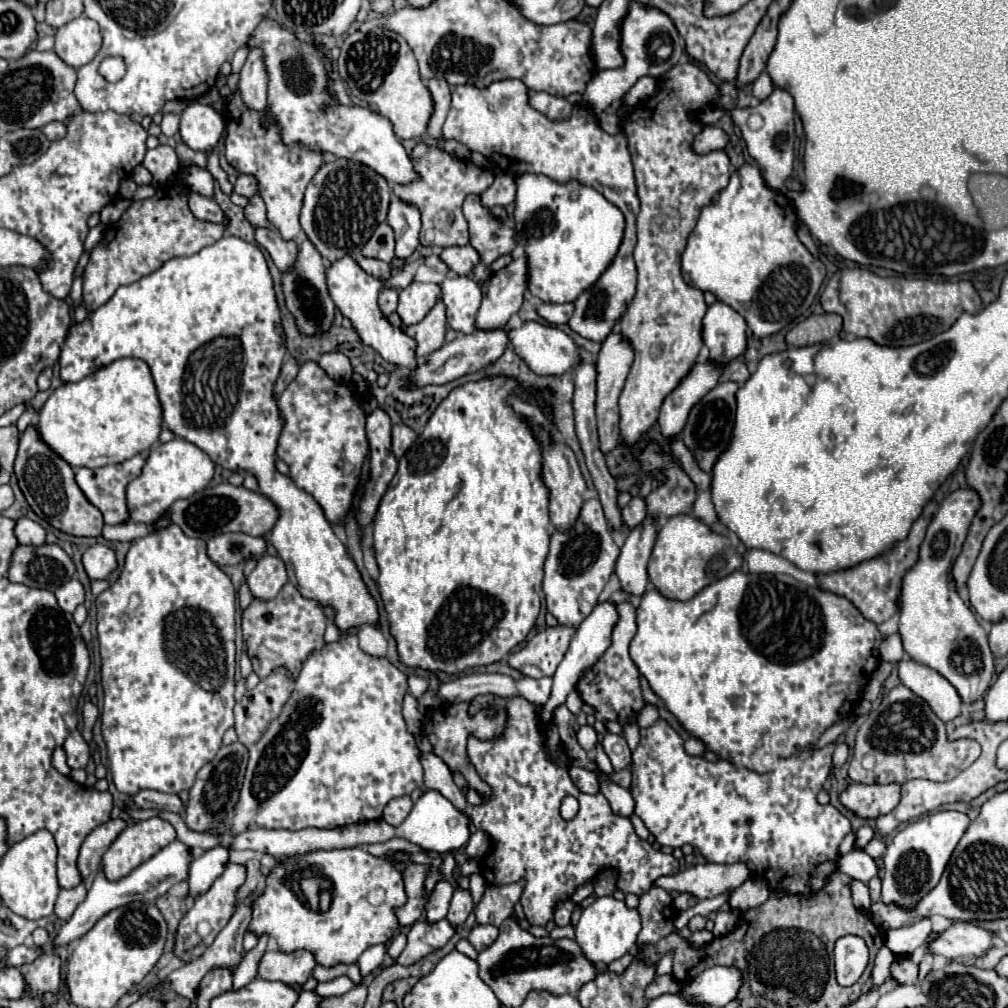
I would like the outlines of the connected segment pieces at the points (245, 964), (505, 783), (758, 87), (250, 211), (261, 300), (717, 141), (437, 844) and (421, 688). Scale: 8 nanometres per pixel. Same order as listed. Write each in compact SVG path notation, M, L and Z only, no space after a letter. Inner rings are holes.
M261 935L257 947L253 947L251 951L245 953L241 965L237 967L237 971L233 975L233 987L235 989L245 987L249 981L253 981L257 977L257 963L259 963L261 955L265 953L265 945L267 945L267 935Z
M507 699L507 715L509 715L509 725L507 725L503 737L493 739L493 741L469 739L469 747L467 747L469 759L471 759L471 763L475 765L477 773L481 775L481 779L483 779L483 781L491 787L491 791L493 791L491 797L489 797L489 801L487 801L485 805L473 807L473 811L471 811L471 821L473 821L473 825L475 825L477 829L485 831L485 833L493 839L493 851L491 851L487 857L481 859L481 873L483 873L483 877L485 877L487 881L493 881L493 883L495 883L495 873L497 873L497 885L509 885L509 883L515 883L515 881L519 881L519 879L525 879L525 889L523 889L523 893L521 893L521 907L523 907L523 913L525 913L525 917L527 917L527 921L529 921L531 925L541 925L541 927L545 927L545 925L553 919L555 905L557 905L559 901L563 901L563 899L569 899L569 897L573 895L573 891L575 891L579 885L591 881L593 875L597 875L597 871L601 871L603 867L615 867L615 869L619 871L617 887L619 887L621 891L625 891L625 893L635 893L635 895L641 895L643 891L647 891L647 887L651 887L659 877L663 877L663 875L675 875L675 873L679 871L679 861L677 861L673 855L663 853L663 851L657 851L657 849L651 847L651 843L639 839L637 833L635 833L635 829L633 829L633 825L631 825L631 821L629 821L627 817L621 817L621 815L613 813L611 807L609 807L609 803L607 803L607 799L605 799L603 795L583 795L581 791L577 791L577 787L571 783L571 779L569 779L569 775L567 775L569 763L567 763L567 757L565 757L565 755L561 757L559 763L551 763L551 761L547 759L547 753L545 753L545 737L543 737L545 733L539 731L539 729L541 729L541 725L539 725L539 715L537 715L537 709L535 709L531 703L527 703L525 699ZM565 795L573 795L573 797L579 801L579 813L577 813L571 821L565 821L565 819L559 815L559 805L561 805L561 801L563 801Z
M763 71L763 73L759 75L759 79L753 83L753 95L755 95L759 101L763 101L763 99L767 99L767 95L771 95L771 91L773 91L773 81L771 81L769 73Z
M259 195L251 197L247 207L243 209L245 213L245 219L253 225L253 227L265 227L265 229L271 229L271 223L267 219L267 213L265 213L265 203Z
M225 235L191 257L173 257L151 275L119 287L105 305L91 311L83 323L75 323L61 347L59 377L65 383L81 381L87 377L87 371L99 369L123 357L145 361L157 387L165 427L177 437L203 449L215 465L235 473L243 471L255 475L259 493L277 507L279 519L269 531L269 541L283 559L289 581L295 583L299 593L319 601L321 605L331 605L337 611L335 623L339 631L347 631L361 623L375 625L379 617L377 603L367 593L355 563L345 555L345 545L335 537L323 509L307 491L299 489L291 477L279 473L275 467L277 441L285 427L285 419L281 417L277 397L273 393L285 357L277 321L281 321L281 311L263 253L253 243Z
M707 125L707 127L703 127L703 131L699 135L695 135L691 149L695 153L703 155L703 153L709 153L709 151L715 151L715 149L723 149L725 145L727 145L725 131L721 131L719 127Z
M425 791L425 795L417 801L405 823L395 827L391 831L391 837L405 837L411 843L427 849L427 851L437 851L439 855L447 851L457 851L467 845L469 841L469 815L465 811L459 811L453 807L451 801L447 801L443 795L437 791Z
M409 677L409 691L415 695L415 697L421 697L423 693L425 693L425 689L427 689L427 681L425 679L421 679L421 677Z

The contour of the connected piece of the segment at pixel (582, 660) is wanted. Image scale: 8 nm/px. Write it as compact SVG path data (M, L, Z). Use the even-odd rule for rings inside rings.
M599 603L593 613L579 625L577 633L573 635L571 643L569 643L569 649L565 653L565 659L561 661L561 665L557 667L555 675L553 675L553 691L551 691L551 699L547 701L547 705L541 709L541 719L545 723L551 723L551 711L565 703L565 697L575 689L575 683L579 681L579 677L587 671L587 667L591 667L601 655L603 651L609 647L611 643L611 631L613 631L613 625L617 621L617 611L615 611L615 603Z

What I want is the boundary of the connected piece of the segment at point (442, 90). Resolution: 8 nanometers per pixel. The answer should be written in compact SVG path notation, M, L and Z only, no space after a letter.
M429 79L427 87L429 87L433 101L435 101L435 111L429 121L429 135L441 137L441 125L447 117L449 105L451 105L451 87L445 79Z

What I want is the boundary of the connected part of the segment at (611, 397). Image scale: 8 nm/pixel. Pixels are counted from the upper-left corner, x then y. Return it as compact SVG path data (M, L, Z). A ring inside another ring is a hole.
M613 331L607 335L607 339L601 345L601 351L597 355L597 427L599 427L599 441L601 441L601 451L607 453L615 447L617 439L619 439L619 407L617 407L617 399L619 393L623 389L623 383L627 379L629 367L633 363L633 345L629 343L629 339L625 339L621 335L621 331Z

